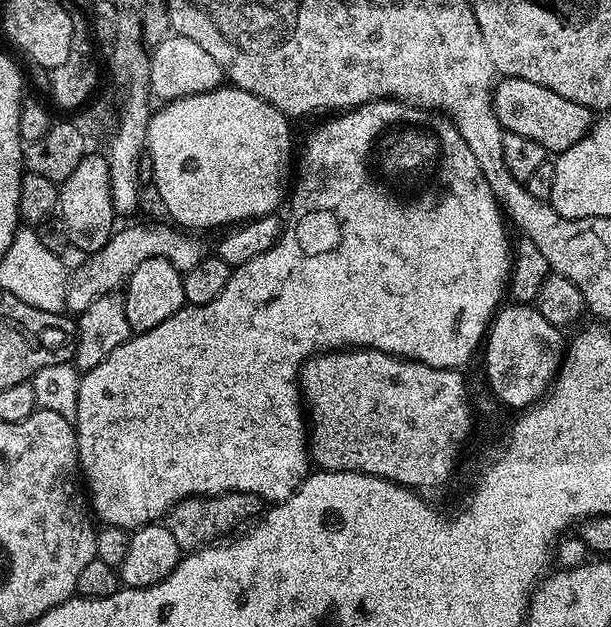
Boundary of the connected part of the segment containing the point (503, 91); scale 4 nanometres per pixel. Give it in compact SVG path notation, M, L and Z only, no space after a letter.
M504 76L498 80L494 86L494 107L502 130L528 137L553 155L561 154L579 142L595 122L594 112L589 107L577 105L560 97L559 93L523 78Z

